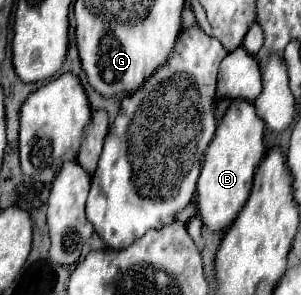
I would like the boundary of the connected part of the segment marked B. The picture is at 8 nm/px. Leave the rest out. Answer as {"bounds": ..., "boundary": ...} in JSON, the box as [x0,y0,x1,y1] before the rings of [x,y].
{"bounds":[197,100,265,232],"boundary":[[[233,100],[223,120],[219,122],[215,138],[205,150],[201,174],[197,180],[197,210],[203,224],[211,232],[229,228],[245,206],[251,192],[255,168],[265,154],[263,128],[263,120],[257,116],[255,106],[247,100]]]}

